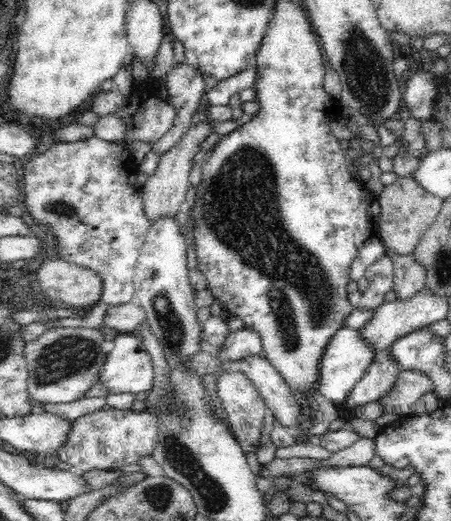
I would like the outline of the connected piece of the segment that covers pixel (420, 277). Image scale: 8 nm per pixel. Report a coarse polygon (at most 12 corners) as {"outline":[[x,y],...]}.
{"outline":[[386,249],[393,264],[392,290],[408,300],[425,288],[425,268],[413,253]]}

